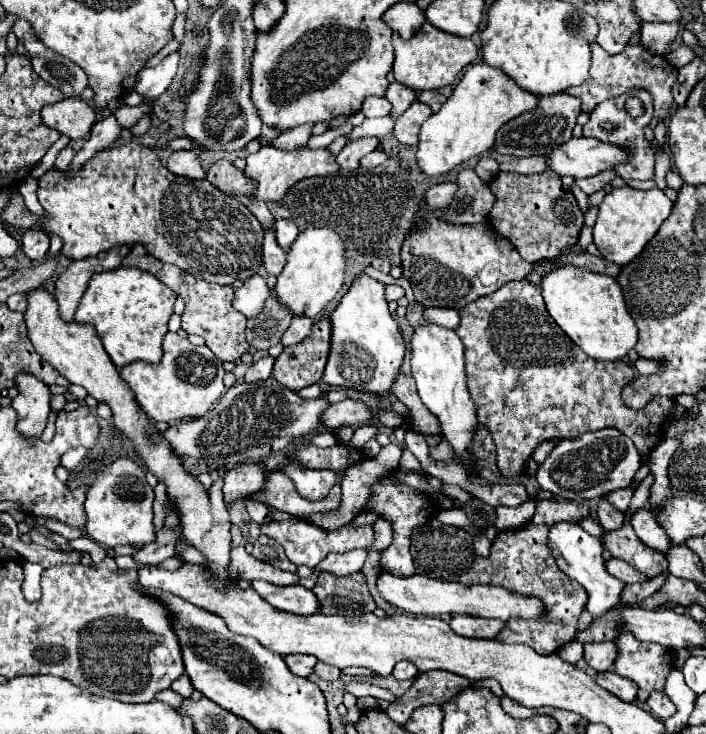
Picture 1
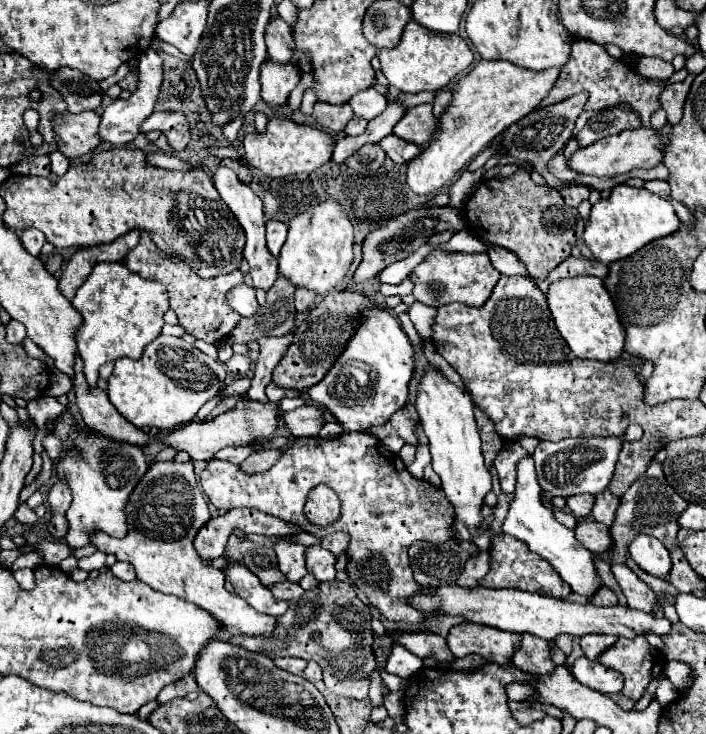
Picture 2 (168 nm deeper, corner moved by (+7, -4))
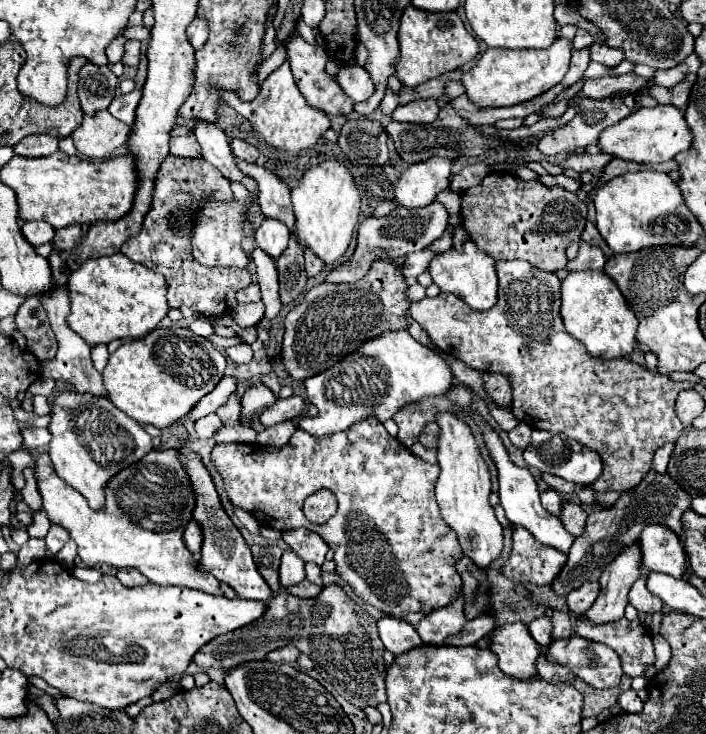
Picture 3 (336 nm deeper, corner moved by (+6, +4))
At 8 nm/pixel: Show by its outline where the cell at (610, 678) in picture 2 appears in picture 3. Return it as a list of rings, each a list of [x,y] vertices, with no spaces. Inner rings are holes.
[[[581,636],[553,640],[547,648],[547,656],[555,664],[571,668],[577,678],[593,688],[615,688],[623,676],[621,660],[615,650]]]

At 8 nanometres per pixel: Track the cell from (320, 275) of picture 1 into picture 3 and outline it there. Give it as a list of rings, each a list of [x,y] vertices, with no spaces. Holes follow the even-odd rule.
[[[323,162],[305,172],[301,184],[291,192],[295,214],[295,240],[301,248],[309,248],[323,264],[335,264],[349,248],[353,228],[359,218],[359,190],[353,176],[337,162]]]

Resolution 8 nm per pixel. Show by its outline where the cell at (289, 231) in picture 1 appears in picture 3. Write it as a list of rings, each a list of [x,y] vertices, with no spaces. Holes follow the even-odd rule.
[[[263,218],[261,226],[257,228],[255,234],[257,244],[271,256],[271,258],[279,258],[281,252],[287,248],[289,242],[289,228],[275,218]]]

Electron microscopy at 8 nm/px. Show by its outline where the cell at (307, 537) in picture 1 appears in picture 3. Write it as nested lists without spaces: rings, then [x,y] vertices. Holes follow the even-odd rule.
[[[291,550],[283,552],[279,580],[281,580],[281,588],[293,586],[293,584],[299,584],[305,580],[305,562],[297,554],[293,554]]]

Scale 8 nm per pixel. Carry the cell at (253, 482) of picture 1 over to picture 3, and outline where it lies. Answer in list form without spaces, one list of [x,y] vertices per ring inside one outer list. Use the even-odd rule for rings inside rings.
[[[285,422],[285,424],[277,424],[271,428],[265,428],[263,432],[257,434],[257,444],[259,446],[273,446],[273,448],[281,448],[289,442],[289,438],[295,432],[295,424],[293,422]]]

